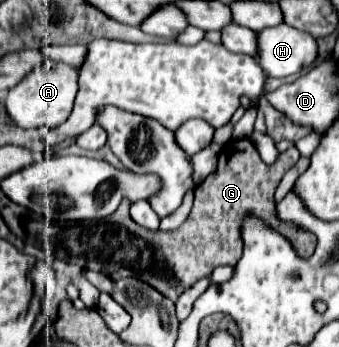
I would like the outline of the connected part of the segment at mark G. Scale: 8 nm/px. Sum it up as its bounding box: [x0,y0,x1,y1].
[47,139,317,303]

